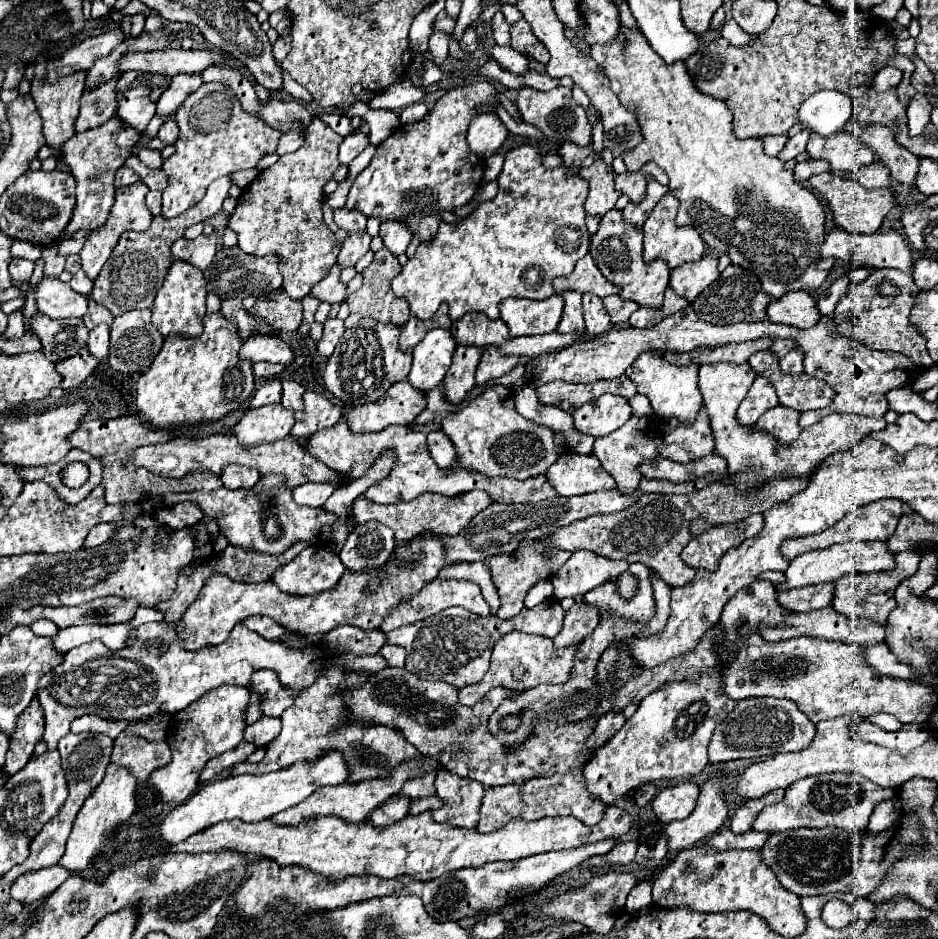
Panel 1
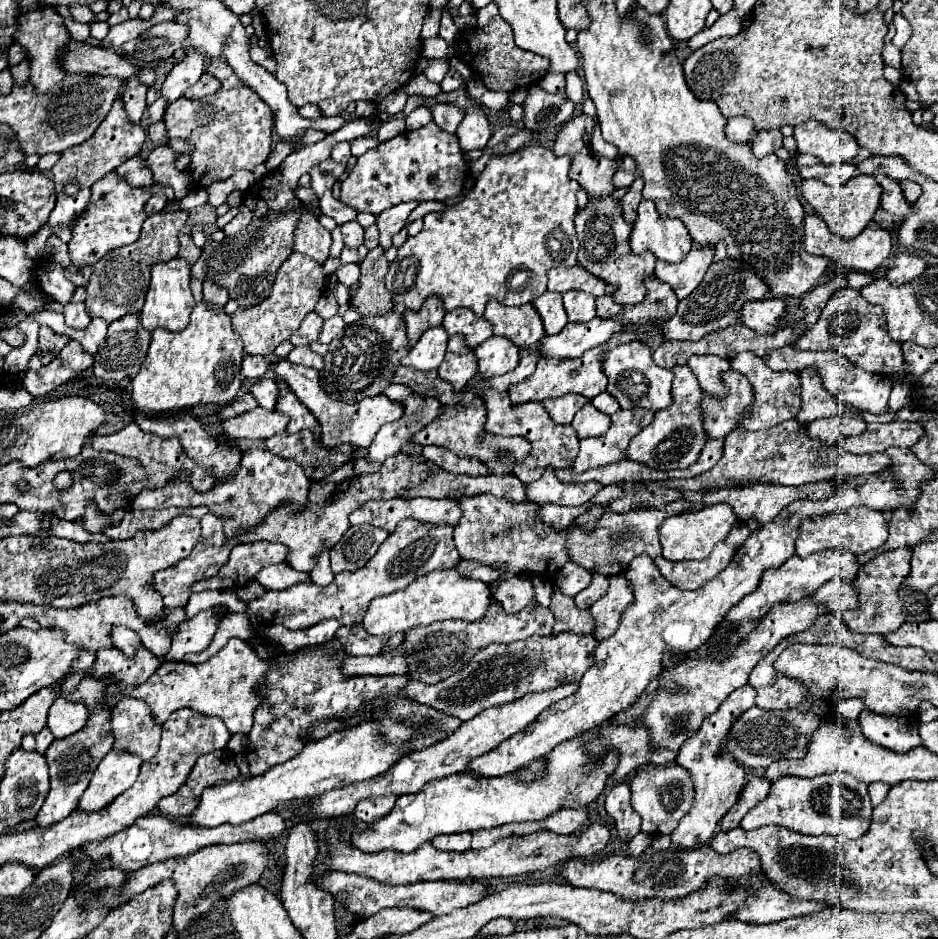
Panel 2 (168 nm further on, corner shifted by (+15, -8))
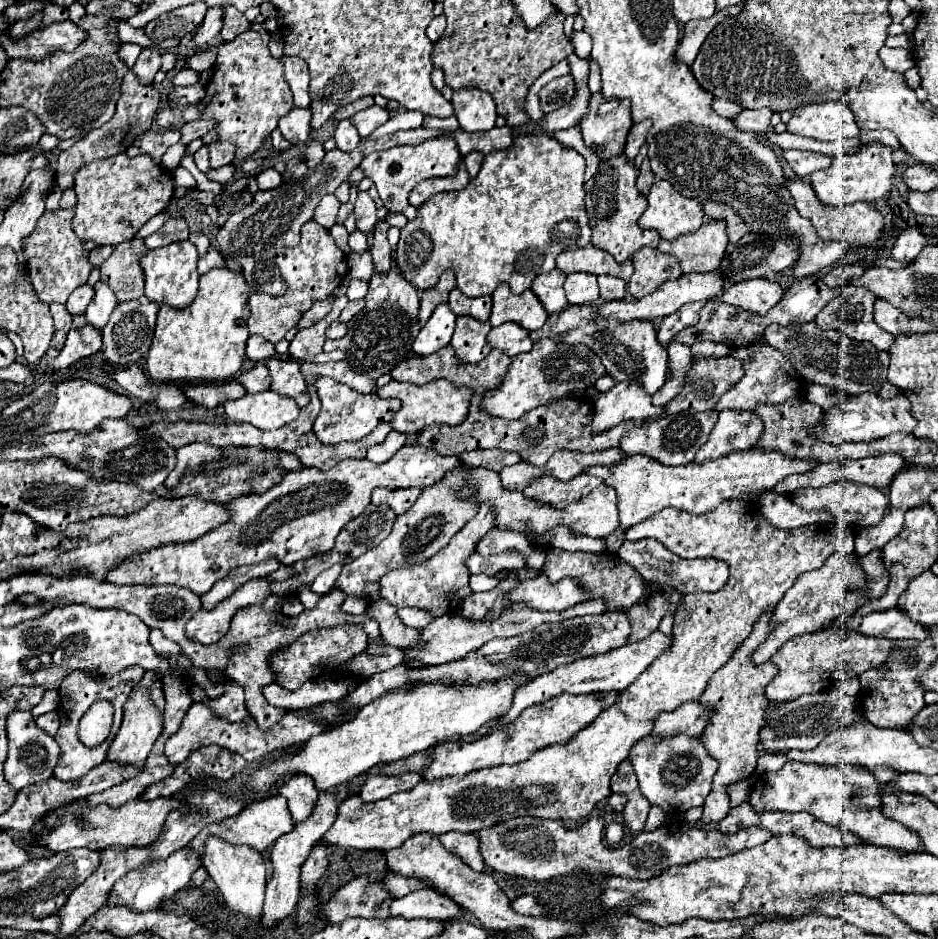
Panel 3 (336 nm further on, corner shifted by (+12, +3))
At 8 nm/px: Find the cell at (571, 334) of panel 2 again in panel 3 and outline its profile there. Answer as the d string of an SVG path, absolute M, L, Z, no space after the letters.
M719 270L715 272L695 272L695 274L683 274L679 276L675 282L663 282L663 286L659 286L659 290L655 290L655 294L649 294L647 298L635 300L635 302L625 302L625 300L615 300L615 302L605 302L599 306L599 314L603 318L617 318L621 322L625 320L655 320L655 318L663 318L673 314L677 308L681 308L687 302L707 302L711 298L715 298L721 290L723 290L725 282L723 282L723 274L719 274Z

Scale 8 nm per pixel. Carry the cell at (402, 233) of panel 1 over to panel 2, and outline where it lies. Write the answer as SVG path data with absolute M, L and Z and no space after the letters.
M400 203L384 213L380 213L376 217L376 227L378 227L378 233L380 233L380 247L382 249L390 249L392 247L392 237L404 227L410 211L416 207L418 203Z

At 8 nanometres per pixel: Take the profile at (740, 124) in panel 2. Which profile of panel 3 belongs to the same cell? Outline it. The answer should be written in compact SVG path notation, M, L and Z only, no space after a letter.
M721 98L711 100L711 108L713 108L715 112L719 112L721 116L725 116L725 118L733 118L733 116L737 116L737 114L743 110L739 104L727 102L727 100L721 100Z

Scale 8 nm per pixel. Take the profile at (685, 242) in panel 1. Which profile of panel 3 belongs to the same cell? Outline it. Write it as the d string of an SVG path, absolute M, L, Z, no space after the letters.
M657 180L647 200L649 206L639 218L639 226L657 230L665 240L695 232L703 224L703 206L695 198L683 198L667 180Z

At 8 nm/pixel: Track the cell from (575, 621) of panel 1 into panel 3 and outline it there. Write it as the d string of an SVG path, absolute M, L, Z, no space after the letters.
M551 548L547 552L543 574L551 578L551 582L559 582L561 578L575 578L581 586L587 586L587 590L593 592L593 598L603 598L611 612L627 610L627 606L633 606L641 598L645 582L631 564L623 562L619 556L611 552L589 554L589 552L565 552L561 548Z

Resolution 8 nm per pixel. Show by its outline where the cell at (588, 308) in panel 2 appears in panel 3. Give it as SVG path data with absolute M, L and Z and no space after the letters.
M585 272L567 274L565 294L569 304L597 304L599 302L597 276Z

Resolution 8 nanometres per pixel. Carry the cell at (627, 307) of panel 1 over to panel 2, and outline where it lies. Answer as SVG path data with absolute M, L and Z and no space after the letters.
M596 297L596 307L598 307L598 317L602 317L602 319L618 317L622 311L622 305L614 303L612 297Z

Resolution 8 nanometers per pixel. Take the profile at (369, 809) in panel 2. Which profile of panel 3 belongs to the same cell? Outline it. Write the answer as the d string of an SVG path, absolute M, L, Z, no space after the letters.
M375 774L365 780L359 796L363 798L363 802L377 802L377 800L389 798L391 794L411 790L421 780L423 780L421 774L399 774L399 778L387 778L387 776Z

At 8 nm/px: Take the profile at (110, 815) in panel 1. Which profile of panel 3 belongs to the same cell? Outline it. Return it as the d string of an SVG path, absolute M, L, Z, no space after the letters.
M145 672L143 674L143 680L139 682L139 686L135 686L131 690L131 696L129 700L125 702L123 706L123 724L121 724L121 730L117 732L111 748L109 748L109 754L107 754L107 760L111 762L119 762L123 766L127 764L133 764L133 766L143 766L155 740L159 738L159 734L163 732L163 714L159 712L159 708L155 706L155 702L151 702L151 686L159 682L157 674L155 672Z

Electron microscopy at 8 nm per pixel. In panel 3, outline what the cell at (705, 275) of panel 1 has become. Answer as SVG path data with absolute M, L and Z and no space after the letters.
M711 220L705 222L697 232L683 234L673 242L661 240L659 250L677 256L683 274L711 272L719 268L729 244L725 228L727 224L723 224L723 220Z

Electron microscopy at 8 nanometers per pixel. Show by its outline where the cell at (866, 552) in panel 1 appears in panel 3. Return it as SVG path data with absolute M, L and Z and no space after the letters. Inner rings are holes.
M727 500L717 510L707 512L703 516L667 508L625 530L625 538L627 540L655 538L681 558L725 560L731 570L729 582L717 592L695 592L695 594L683 596L683 602L679 604L679 610L675 612L675 624L673 624L675 640L671 650L667 650L655 662L651 662L651 666L643 674L639 674L639 678L631 686L619 692L623 694L623 698L619 698L615 706L599 714L599 718L595 718L587 728L583 728L571 742L561 746L547 746L535 752L527 762L521 762L521 764L475 770L467 774L465 778L451 776L451 778L441 778L435 782L421 780L413 790L393 794L391 798L373 802L373 804L361 802L359 796L351 796L339 804L339 816L335 824L327 830L327 834L317 844L355 848L355 850L393 850L417 832L429 832L435 836L451 832L451 830L477 832L481 828L489 828L501 820L509 820L517 816L539 816L539 818L551 818L561 822L581 822L585 816L591 814L591 810L603 798L611 794L609 780L613 772L629 756L633 742L651 734L651 726L655 724L655 718L659 712L673 712L677 706L689 700L699 700L699 694L703 694L703 688L707 688L707 682L711 680L711 676L733 656L739 644L753 632L753 624L759 620L759 616L785 596L785 592L797 580L799 574L821 568L825 558L833 552L845 552L845 554L853 552L853 532L849 528L821 523L809 524L809 526L801 526L793 530L779 530L763 518L759 508L739 500ZM455 800L463 800L461 808L455 806ZM381 822L391 826L393 830L381 830Z

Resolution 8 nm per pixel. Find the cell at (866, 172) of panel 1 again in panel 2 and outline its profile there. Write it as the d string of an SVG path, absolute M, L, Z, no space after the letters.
M840 163L840 165L814 165L814 167L802 167L800 169L800 175L802 179L820 179L824 181L826 185L838 185L838 183L846 183L850 179L854 179L858 175L858 167L852 165L852 163Z

